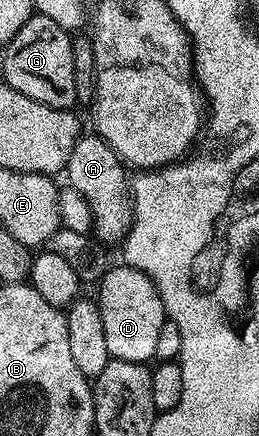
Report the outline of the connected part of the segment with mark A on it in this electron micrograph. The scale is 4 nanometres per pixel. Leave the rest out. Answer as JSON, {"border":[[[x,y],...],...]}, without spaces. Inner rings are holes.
{"border":[[[85,133],[75,141],[75,149],[71,149],[67,168],[67,183],[91,205],[96,238],[106,244],[116,239],[117,242],[124,240],[133,224],[133,192],[130,176],[125,176],[125,171],[126,164],[115,154],[113,146],[100,135]]]}

